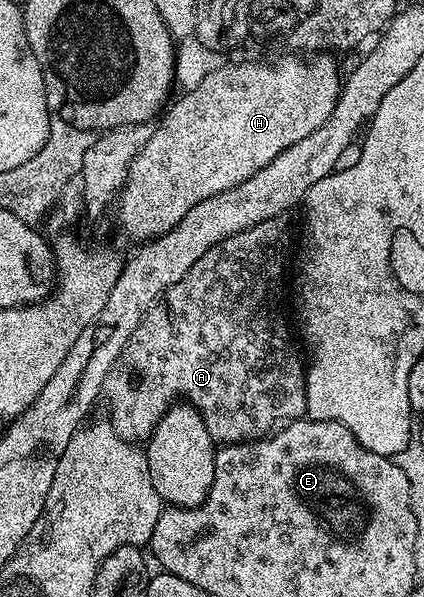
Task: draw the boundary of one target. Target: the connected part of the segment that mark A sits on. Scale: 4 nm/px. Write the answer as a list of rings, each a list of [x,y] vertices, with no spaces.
[[[283,218],[265,220],[261,224],[253,224],[253,228],[245,228],[245,232],[237,232],[237,236],[229,236],[221,244],[209,248],[177,284],[167,287],[163,292],[162,299],[151,307],[149,313],[137,324],[133,336],[125,344],[121,356],[113,364],[109,376],[103,385],[105,402],[111,405],[109,421],[112,426],[120,431],[131,430],[130,437],[135,440],[146,440],[151,437],[156,424],[161,416],[171,407],[176,400],[182,400],[198,410],[207,425],[209,436],[216,444],[230,444],[233,442],[253,442],[256,438],[265,438],[272,431],[282,430],[290,422],[297,422],[307,413],[307,380],[305,377],[305,362],[295,351],[295,342],[291,339],[291,330],[287,327],[287,318],[279,307],[279,285],[283,282],[283,257],[287,254],[287,226]]]

